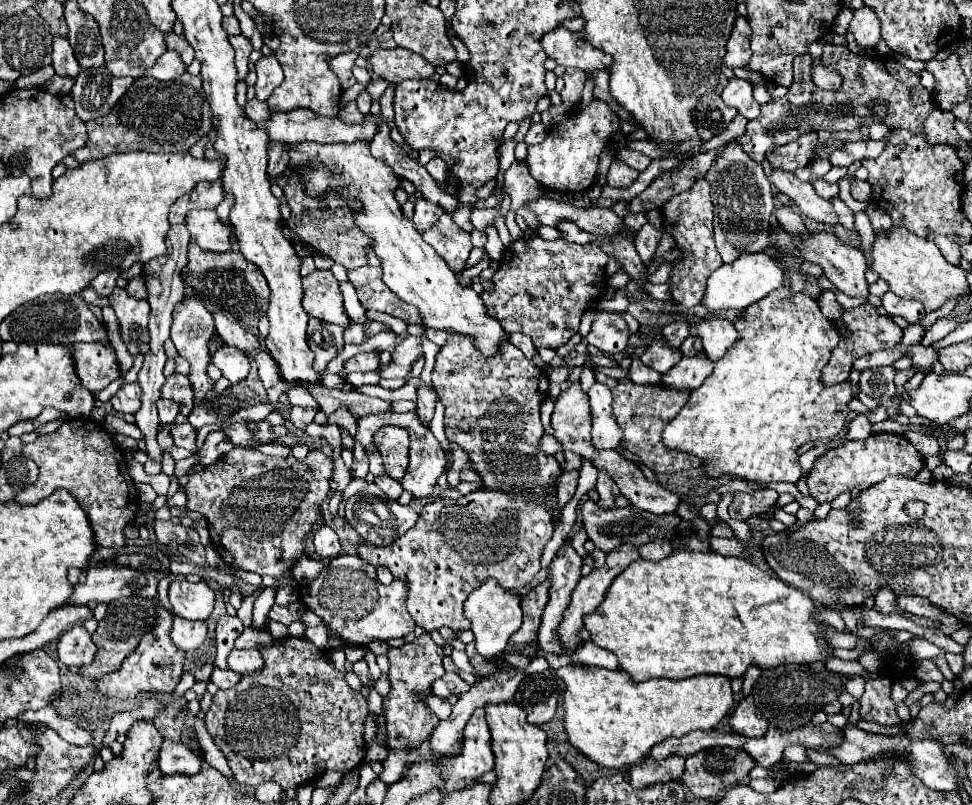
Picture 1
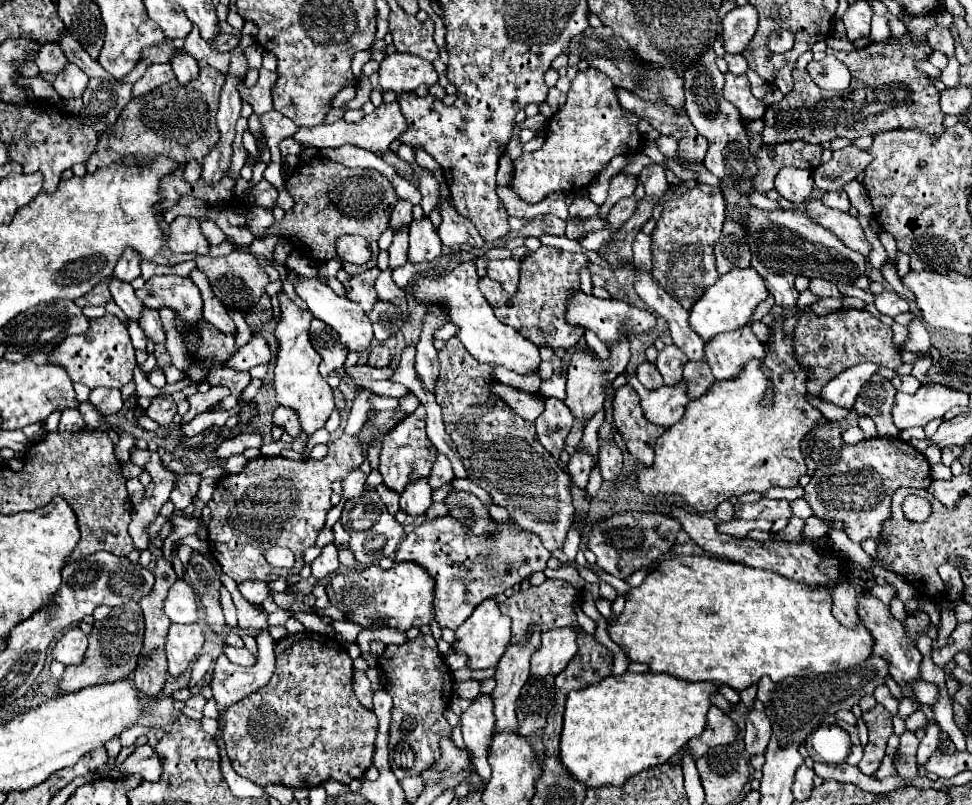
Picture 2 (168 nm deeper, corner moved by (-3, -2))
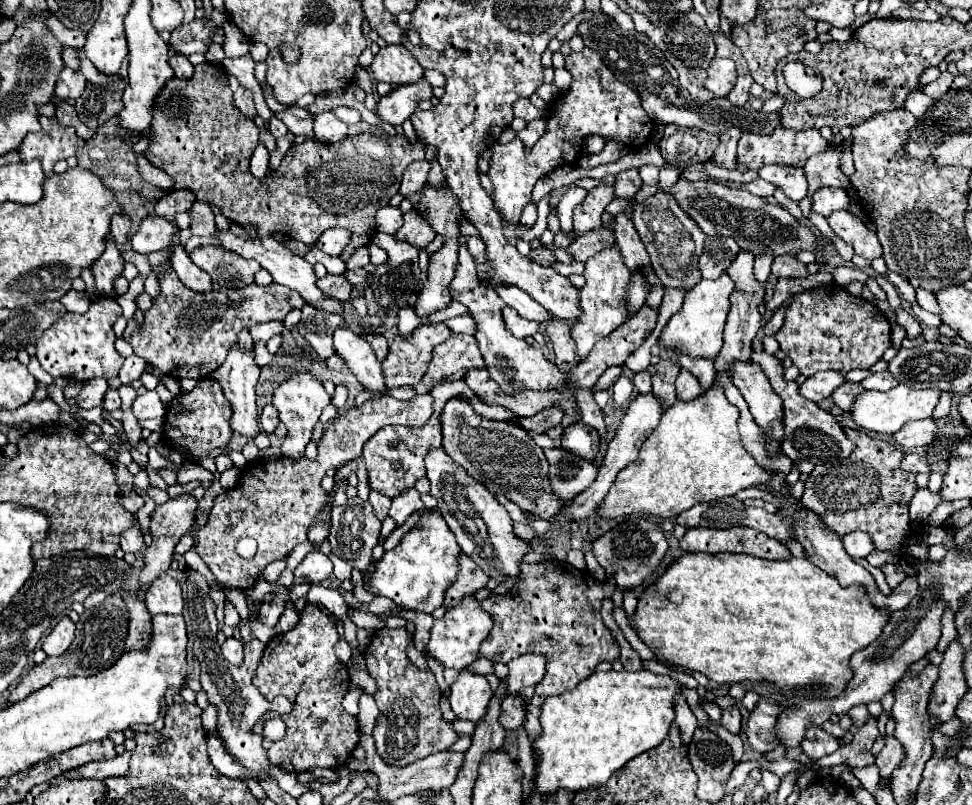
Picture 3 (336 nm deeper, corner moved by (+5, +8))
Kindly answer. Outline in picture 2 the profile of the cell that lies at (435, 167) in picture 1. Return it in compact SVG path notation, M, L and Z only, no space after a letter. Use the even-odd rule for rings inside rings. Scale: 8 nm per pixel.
M414 149L414 153L416 153L416 163L418 163L418 165L422 165L422 167L426 167L426 169L430 169L430 171L440 169L440 165L438 165L430 155L426 155L422 149Z

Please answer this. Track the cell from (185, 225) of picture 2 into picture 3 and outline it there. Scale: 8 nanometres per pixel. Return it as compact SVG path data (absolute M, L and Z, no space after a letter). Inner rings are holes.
M144 217L138 231L132 235L132 249L136 253L152 253L166 249L172 241L172 235L176 233L176 227L168 223L162 217Z

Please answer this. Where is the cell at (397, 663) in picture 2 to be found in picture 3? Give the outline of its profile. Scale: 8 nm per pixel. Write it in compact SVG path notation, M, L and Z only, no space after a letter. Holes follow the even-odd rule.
M382 629L372 635L370 645L364 651L366 667L372 675L372 679L378 685L378 691L374 695L376 705L380 709L380 715L376 719L376 727L372 731L374 743L376 743L376 753L388 763L396 767L406 767L418 759L424 759L432 753L438 753L442 749L448 749L456 743L458 733L452 729L452 723L442 719L440 713L440 689L434 679L432 671L420 671L410 663L406 657L406 645L408 645L408 631L406 629Z

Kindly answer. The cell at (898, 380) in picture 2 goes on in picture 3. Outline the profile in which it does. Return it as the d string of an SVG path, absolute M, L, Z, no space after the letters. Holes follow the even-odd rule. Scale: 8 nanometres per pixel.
M888 371L874 373L874 375L866 377L866 379L860 383L862 389L876 389L876 391L888 391L888 389L892 389L892 387L896 387L896 385L898 385L898 381L892 379L892 375L890 375Z

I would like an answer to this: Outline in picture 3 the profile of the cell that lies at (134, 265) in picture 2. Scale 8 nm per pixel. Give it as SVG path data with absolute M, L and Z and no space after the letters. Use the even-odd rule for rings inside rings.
M116 213L116 215L112 215L110 231L112 231L112 237L116 239L118 245L126 243L126 233L130 231L130 215L128 213Z

